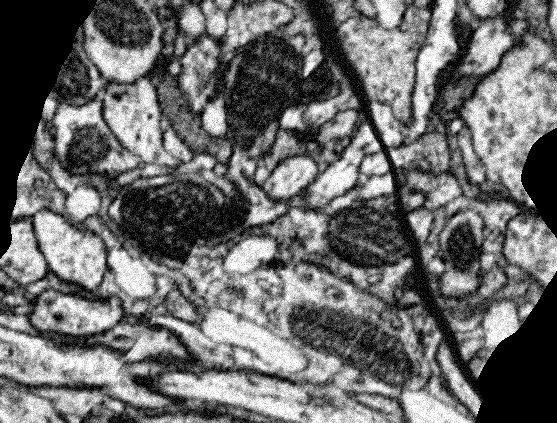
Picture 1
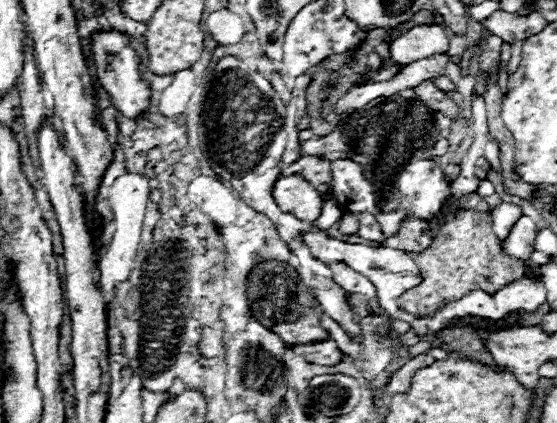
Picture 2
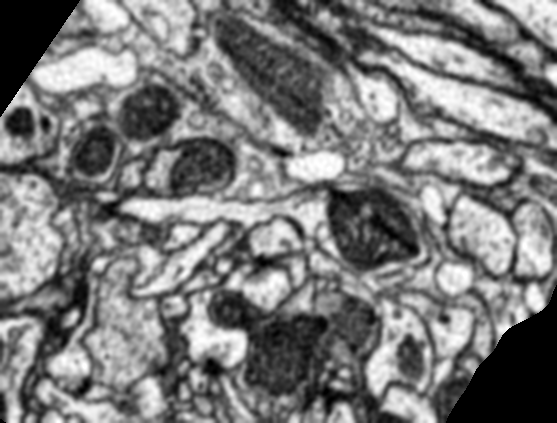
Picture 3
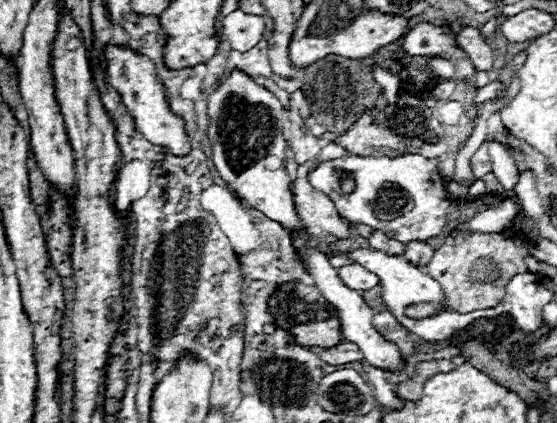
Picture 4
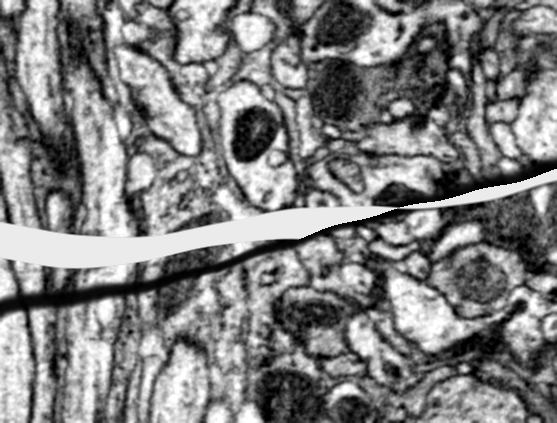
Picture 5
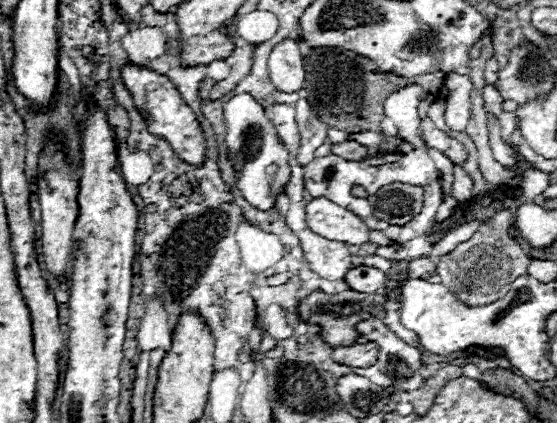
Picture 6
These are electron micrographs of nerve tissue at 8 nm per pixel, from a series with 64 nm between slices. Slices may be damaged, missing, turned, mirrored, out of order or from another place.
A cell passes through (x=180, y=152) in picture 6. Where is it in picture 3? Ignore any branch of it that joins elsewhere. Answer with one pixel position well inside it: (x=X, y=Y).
(x=478, y=164)

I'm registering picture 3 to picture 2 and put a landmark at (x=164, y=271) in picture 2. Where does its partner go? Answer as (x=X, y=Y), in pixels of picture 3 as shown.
(x=294, y=83)

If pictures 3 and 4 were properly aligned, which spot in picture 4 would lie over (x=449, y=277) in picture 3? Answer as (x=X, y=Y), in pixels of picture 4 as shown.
(x=237, y=34)

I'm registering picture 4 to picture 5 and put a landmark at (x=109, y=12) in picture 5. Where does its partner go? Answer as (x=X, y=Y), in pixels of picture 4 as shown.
(x=107, y=22)

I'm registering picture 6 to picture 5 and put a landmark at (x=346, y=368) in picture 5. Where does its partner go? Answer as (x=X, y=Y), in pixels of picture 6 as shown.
(x=349, y=357)

